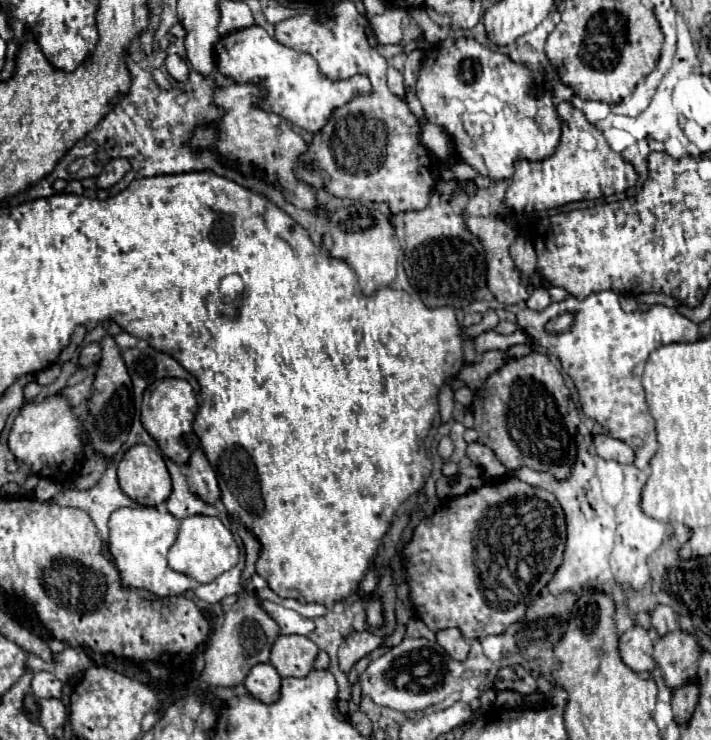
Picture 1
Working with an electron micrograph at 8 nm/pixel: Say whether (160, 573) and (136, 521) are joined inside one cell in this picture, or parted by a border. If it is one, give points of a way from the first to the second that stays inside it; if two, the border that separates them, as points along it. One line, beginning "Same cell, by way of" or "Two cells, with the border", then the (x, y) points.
Same cell, by way of (149, 559)

